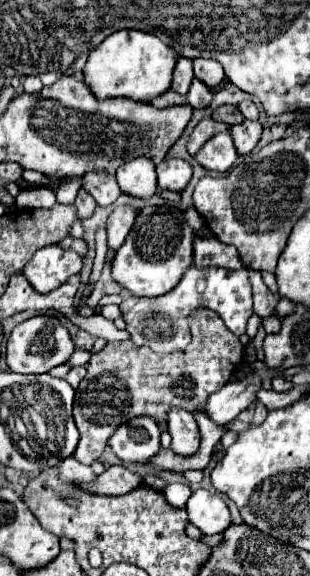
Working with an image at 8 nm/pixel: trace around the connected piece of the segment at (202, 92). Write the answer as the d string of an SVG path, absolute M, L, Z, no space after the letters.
M194 79L192 85L190 85L190 91L186 95L188 103L194 107L194 109L200 109L200 107L208 107L210 101L212 101L212 91L208 87L204 87L204 83L200 83L200 79Z

